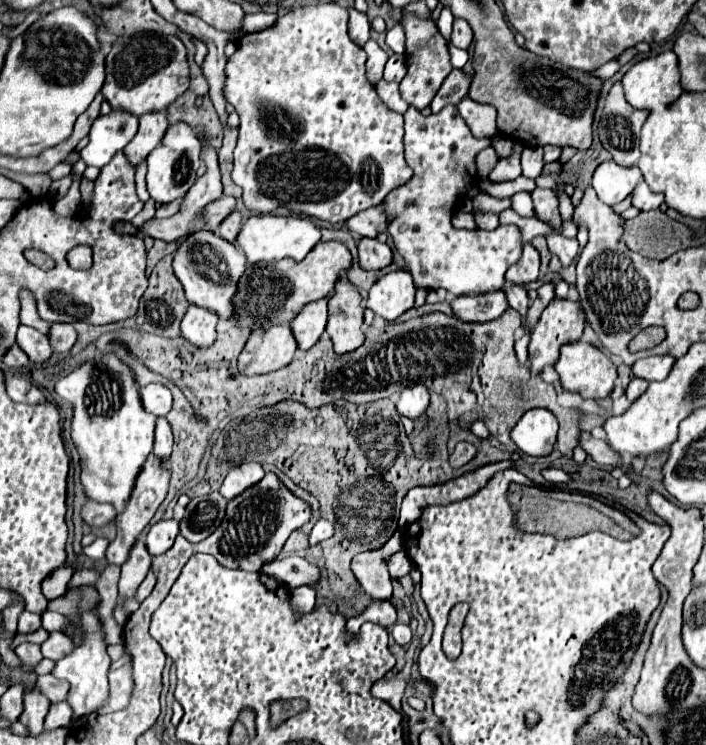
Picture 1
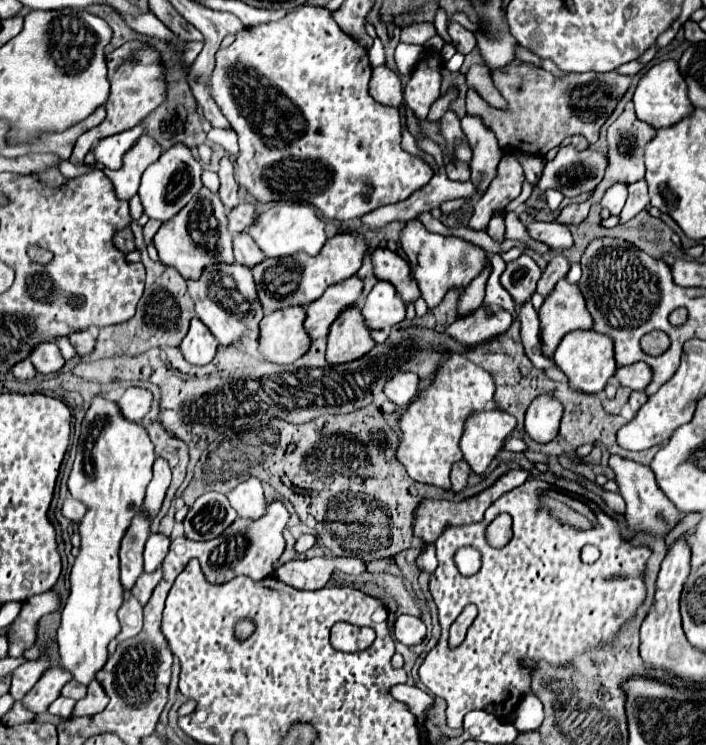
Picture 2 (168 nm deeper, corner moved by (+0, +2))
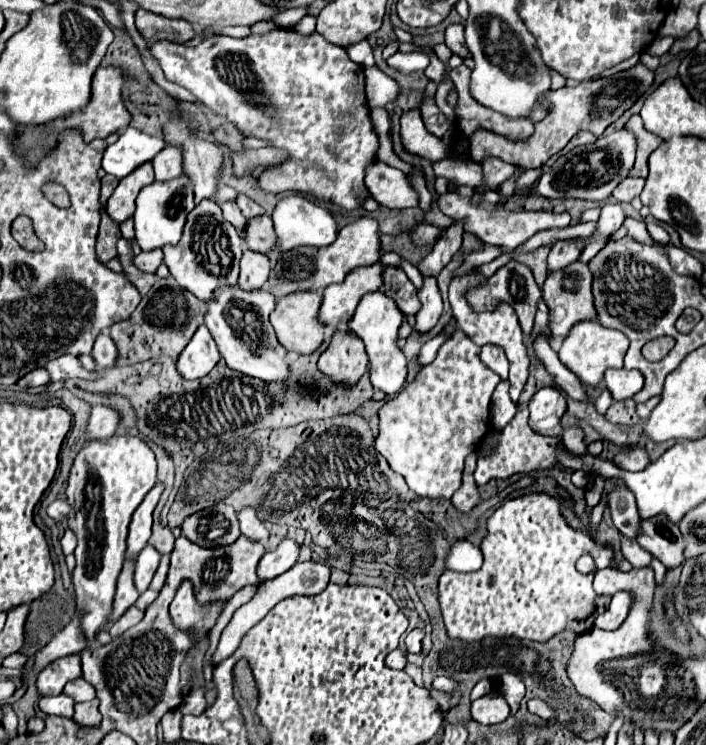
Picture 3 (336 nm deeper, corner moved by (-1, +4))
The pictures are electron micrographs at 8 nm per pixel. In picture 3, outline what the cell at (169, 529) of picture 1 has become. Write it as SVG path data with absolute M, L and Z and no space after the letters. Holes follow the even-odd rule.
M145 545L145 549L139 553L135 567L135 587L139 589L139 593L143 593L149 587L153 573L159 567L159 561L161 561L161 553L153 545Z

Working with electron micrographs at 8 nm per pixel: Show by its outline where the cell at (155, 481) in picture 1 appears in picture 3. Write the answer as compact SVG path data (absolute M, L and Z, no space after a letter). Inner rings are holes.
M131 557L131 561L125 561L123 571L119 575L111 621L119 619L137 601L137 597L139 597L139 591L135 589L135 583L133 583L133 571L135 571L135 557Z

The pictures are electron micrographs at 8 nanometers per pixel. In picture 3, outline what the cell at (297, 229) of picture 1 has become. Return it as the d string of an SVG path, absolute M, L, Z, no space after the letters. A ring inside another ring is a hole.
M303 195L283 197L275 205L271 219L275 223L279 251L289 251L293 247L303 247L303 245L305 247L325 247L325 245L331 245L335 241L335 235L337 235L337 223L335 223L333 215Z

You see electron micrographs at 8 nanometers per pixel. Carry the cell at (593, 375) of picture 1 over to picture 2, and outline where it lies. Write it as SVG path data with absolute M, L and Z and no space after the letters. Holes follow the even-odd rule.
M592 329L588 331L572 331L568 333L556 353L554 353L554 361L556 365L566 373L570 385L578 391L584 391L584 393L600 393L608 379L614 375L616 371L616 361L614 361L614 339L608 337L608 335L602 335L602 333L596 333Z

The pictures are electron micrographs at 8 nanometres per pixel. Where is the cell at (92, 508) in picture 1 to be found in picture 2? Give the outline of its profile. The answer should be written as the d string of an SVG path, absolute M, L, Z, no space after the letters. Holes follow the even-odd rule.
M66 497L64 505L62 505L62 515L74 523L78 523L78 519L82 519L82 515L86 513L86 507L82 507L82 503L78 503L72 497Z

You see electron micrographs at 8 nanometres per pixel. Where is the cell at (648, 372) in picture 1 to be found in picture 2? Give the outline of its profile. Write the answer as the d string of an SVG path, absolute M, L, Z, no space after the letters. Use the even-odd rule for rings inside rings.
M634 363L630 367L620 367L614 375L622 387L628 387L632 391L644 391L650 383L650 369L646 363Z

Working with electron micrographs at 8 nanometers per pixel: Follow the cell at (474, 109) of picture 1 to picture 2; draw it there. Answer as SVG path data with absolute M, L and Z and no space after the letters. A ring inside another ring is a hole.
M466 115L462 119L462 131L472 149L470 181L476 187L476 199L478 199L486 193L488 185L496 177L496 167L500 163L502 153L498 151L498 143L494 143L494 135L490 135L490 131L486 131L486 127L482 127L482 119L474 119L474 117Z

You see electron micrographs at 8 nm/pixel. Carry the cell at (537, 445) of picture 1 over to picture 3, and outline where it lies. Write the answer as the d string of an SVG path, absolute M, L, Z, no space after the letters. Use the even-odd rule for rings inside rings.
M557 387L539 389L529 401L529 425L539 435L561 437L563 429L559 425L567 405Z

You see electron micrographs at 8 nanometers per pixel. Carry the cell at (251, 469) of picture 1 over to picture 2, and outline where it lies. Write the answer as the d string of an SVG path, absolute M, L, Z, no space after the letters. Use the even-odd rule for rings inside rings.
M248 477L238 483L236 489L228 493L232 509L242 519L260 519L266 513L266 501L262 493L262 483L256 477Z

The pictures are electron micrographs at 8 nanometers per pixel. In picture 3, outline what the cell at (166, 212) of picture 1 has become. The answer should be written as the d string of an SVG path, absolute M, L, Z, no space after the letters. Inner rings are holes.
M151 249L151 251L141 251L137 257L135 257L135 265L141 269L141 271L147 271L147 273L155 273L159 263L163 259L163 251L161 249Z

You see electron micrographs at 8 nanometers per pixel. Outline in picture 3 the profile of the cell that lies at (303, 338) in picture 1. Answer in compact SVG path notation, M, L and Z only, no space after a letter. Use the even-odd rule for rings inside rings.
M375 263L371 267L359 267L355 269L355 273L351 271L343 283L329 285L325 289L319 307L319 323L325 327L347 325L363 295L377 291L381 285L381 263Z

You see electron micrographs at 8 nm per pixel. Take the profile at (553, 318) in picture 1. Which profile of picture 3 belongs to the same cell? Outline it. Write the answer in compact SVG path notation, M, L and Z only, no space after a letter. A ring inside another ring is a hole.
M575 261L561 271L549 273L543 285L543 301L549 307L549 327L551 327L551 337L555 339L565 339L565 335L573 325L595 319L597 313L595 313L593 295L591 295L591 271L587 269L587 265Z

